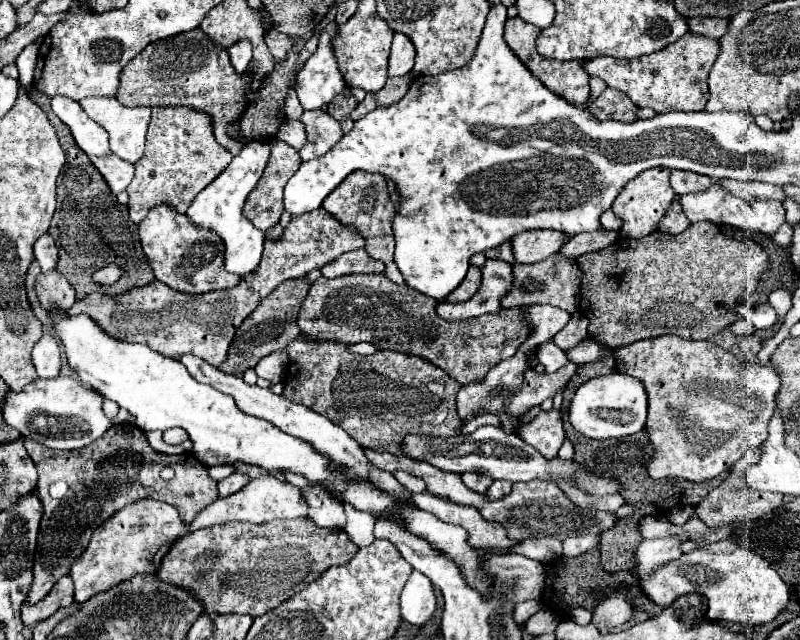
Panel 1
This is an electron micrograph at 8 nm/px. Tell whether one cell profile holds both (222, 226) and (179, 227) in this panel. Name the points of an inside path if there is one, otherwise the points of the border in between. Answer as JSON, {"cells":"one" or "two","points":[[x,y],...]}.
{"cells":"two","points":[[186,214],[187,220],[190,220],[190,223],[195,228],[215,233],[215,236],[222,240],[224,252],[223,266]]}

